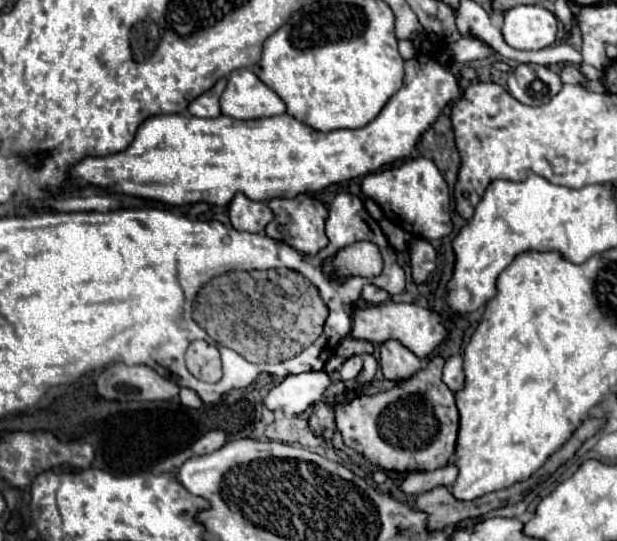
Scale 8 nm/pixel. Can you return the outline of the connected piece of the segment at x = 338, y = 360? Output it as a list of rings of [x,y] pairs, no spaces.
[[[351,336],[343,338],[337,350],[335,350],[335,354],[333,354],[329,362],[327,362],[325,370],[327,370],[327,372],[339,370],[342,364],[348,358],[351,358],[351,356],[355,356],[355,354],[359,354],[359,356],[363,356],[363,354],[373,354],[373,344],[369,344],[367,340],[355,340],[355,338],[351,338]]]

